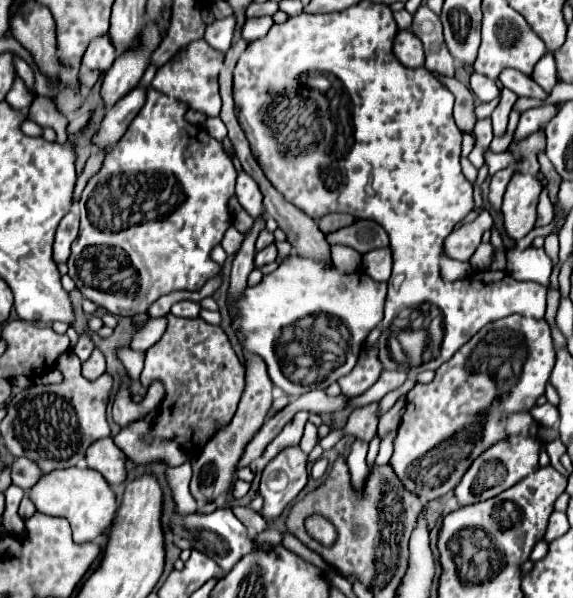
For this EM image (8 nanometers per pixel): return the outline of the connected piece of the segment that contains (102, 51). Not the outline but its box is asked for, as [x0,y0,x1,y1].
[83,36,115,74]

